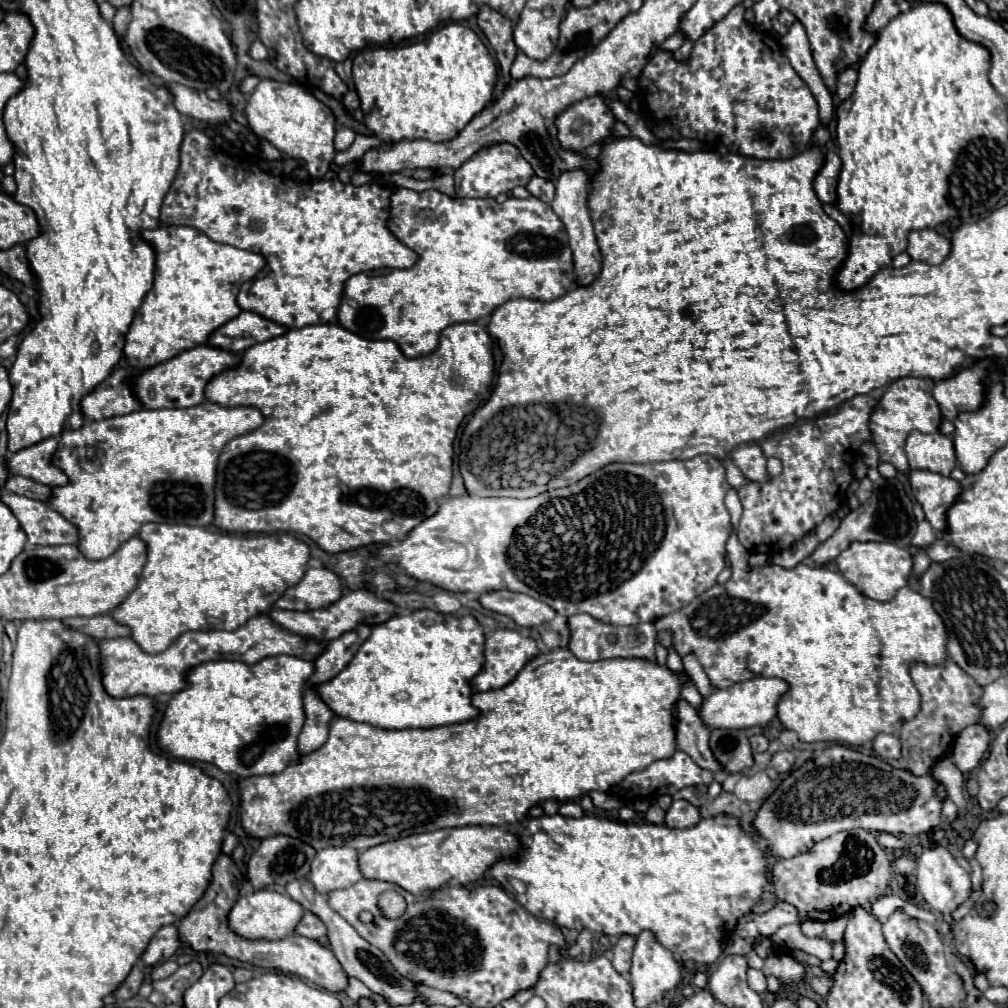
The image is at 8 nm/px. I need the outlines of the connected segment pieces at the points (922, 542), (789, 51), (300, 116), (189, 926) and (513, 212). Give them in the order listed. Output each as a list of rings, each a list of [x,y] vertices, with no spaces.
[[[927,520],[919,522],[917,532],[913,536],[913,546],[931,546],[937,540],[937,532],[931,528],[931,524]]]
[[[797,20],[789,28],[789,32],[785,36],[781,36],[779,42],[781,42],[783,54],[789,58],[793,70],[807,82],[813,96],[817,98],[821,124],[829,124],[833,118],[833,98],[831,98],[831,92],[827,90],[827,86],[821,80],[821,74],[813,62],[809,40],[807,40],[807,34],[805,34],[805,28],[801,26],[801,22]]]
[[[261,80],[247,100],[245,116],[257,138],[267,140],[279,152],[285,152],[291,158],[305,160],[312,178],[323,178],[325,172],[328,172],[329,164],[335,156],[335,118],[331,110],[313,94],[305,92],[297,84]]]
[[[221,854],[217,858],[217,862],[213,864],[213,880],[211,880],[205,896],[193,906],[193,910],[177,926],[179,940],[185,946],[189,944],[195,952],[223,952],[231,958],[241,960],[241,962],[249,962],[255,966],[295,974],[299,978],[305,978],[305,980],[329,990],[329,992],[345,990],[347,988],[345,970],[341,970],[341,964],[337,962],[337,958],[333,958],[333,952],[327,946],[321,946],[317,940],[311,940],[311,938],[305,938],[299,934],[291,934],[291,936],[287,936],[283,940],[275,940],[275,942],[271,942],[271,940],[245,940],[229,928],[227,916],[229,916],[229,910],[233,908],[237,896],[239,896],[241,882],[243,882],[243,874],[235,866],[231,854]]]
[[[397,188],[397,192],[393,194],[393,202],[391,202],[391,218],[389,218],[389,228],[391,232],[399,238],[406,246],[413,249],[418,254],[418,260],[413,268],[407,269],[381,269],[369,272],[361,272],[351,276],[347,282],[345,282],[345,298],[353,298],[357,304],[359,304],[359,310],[357,310],[357,320],[353,324],[353,308],[343,300],[341,308],[339,308],[339,324],[347,330],[353,330],[355,334],[359,334],[361,338],[367,338],[367,340],[393,340],[399,344],[401,352],[409,358],[415,358],[415,356],[425,356],[429,352],[433,352],[439,344],[439,334],[441,330],[445,330],[447,326],[451,324],[457,324],[457,322],[475,322],[483,316],[489,316],[497,306],[505,304],[507,300],[513,300],[513,298],[531,298],[531,300],[555,300],[563,294],[567,294],[575,282],[575,276],[573,276],[573,254],[571,254],[571,248],[569,248],[569,240],[567,240],[567,234],[565,234],[565,226],[563,222],[559,220],[559,216],[553,212],[553,208],[547,204],[547,202],[541,202],[537,200],[535,196],[529,196],[525,200],[521,198],[507,198],[503,204],[497,204],[493,198],[449,198],[445,196],[443,192],[437,192],[437,190],[425,190],[425,192],[413,192],[413,190],[407,190],[407,188]]]

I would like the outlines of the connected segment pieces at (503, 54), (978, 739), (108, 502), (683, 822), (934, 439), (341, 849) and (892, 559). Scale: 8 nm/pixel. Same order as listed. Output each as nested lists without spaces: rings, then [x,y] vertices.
[[[489,6],[481,8],[481,12],[477,14],[477,24],[497,54],[501,76],[503,76],[503,82],[497,86],[497,92],[501,92],[505,84],[511,80],[509,68],[517,56],[517,46],[513,42],[513,24],[503,14],[495,12]]]
[[[975,722],[959,732],[959,736],[953,742],[949,760],[961,772],[971,772],[981,762],[983,754],[987,752],[989,740],[991,740],[989,730],[985,730],[985,726],[981,726],[981,722]]]
[[[201,402],[191,408],[171,410],[137,410],[109,420],[85,422],[79,430],[65,430],[53,464],[67,476],[69,484],[53,488],[49,506],[63,514],[79,530],[79,550],[101,560],[111,556],[123,542],[133,538],[147,522],[169,522],[187,526],[209,526],[213,522],[217,458],[223,446],[235,436],[247,434],[263,424],[263,416],[253,406],[225,408],[215,402]]]
[[[673,800],[673,804],[665,812],[665,824],[673,828],[689,828],[695,826],[699,820],[701,820],[699,810],[685,800]]]
[[[911,432],[905,444],[909,466],[913,470],[929,470],[949,476],[957,464],[955,448],[949,436]]]
[[[331,846],[335,850],[319,850],[311,864],[309,880],[321,894],[337,888],[349,888],[363,878],[357,858],[359,852],[351,846]]]
[[[853,542],[845,552],[837,556],[839,572],[865,596],[873,600],[893,600],[897,590],[909,584],[913,572],[913,556],[907,548],[891,542]]]

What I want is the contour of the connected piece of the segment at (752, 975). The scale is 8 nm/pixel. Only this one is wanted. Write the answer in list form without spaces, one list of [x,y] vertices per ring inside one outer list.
[[[749,968],[749,970],[747,970],[747,982],[749,982],[749,986],[751,986],[757,994],[763,994],[763,992],[767,990],[767,978],[763,976],[761,970]]]

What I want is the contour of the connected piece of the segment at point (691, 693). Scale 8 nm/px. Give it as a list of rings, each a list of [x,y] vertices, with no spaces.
[[[687,682],[687,684],[683,686],[681,696],[683,696],[683,700],[687,700],[691,706],[701,706],[701,702],[703,702],[703,698],[701,698],[701,694],[697,692],[697,688],[695,688],[693,682]]]

